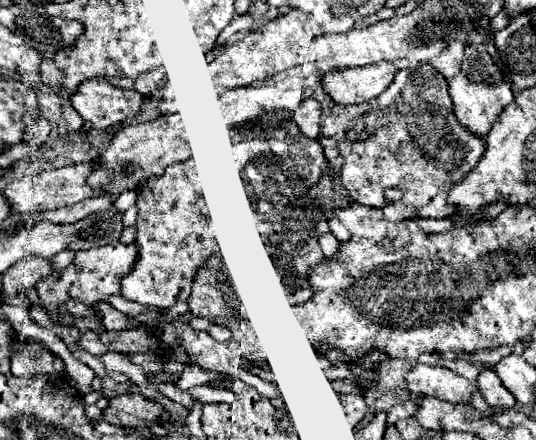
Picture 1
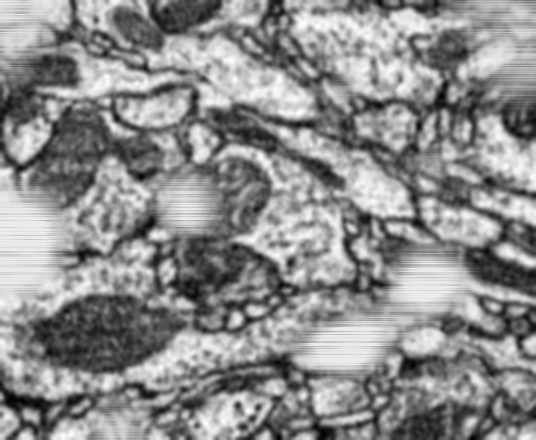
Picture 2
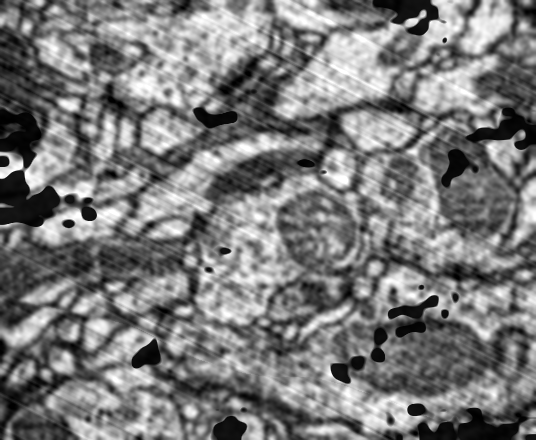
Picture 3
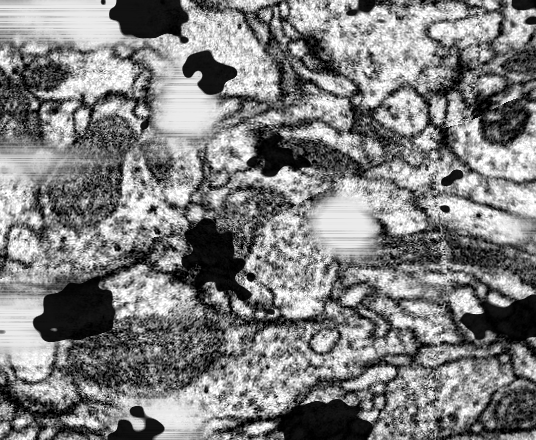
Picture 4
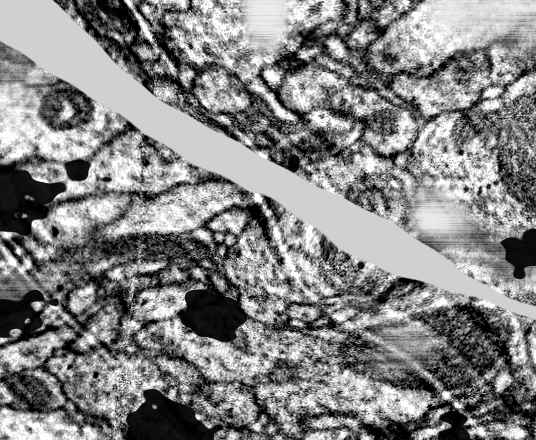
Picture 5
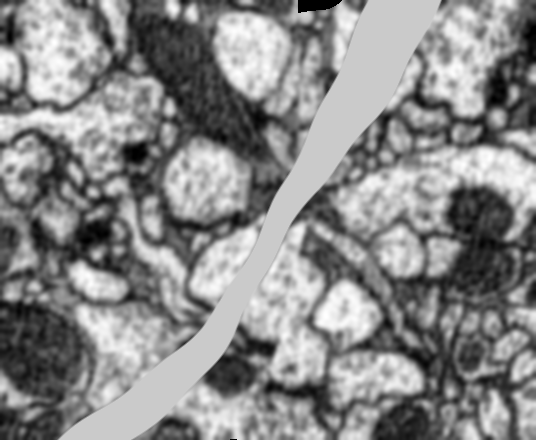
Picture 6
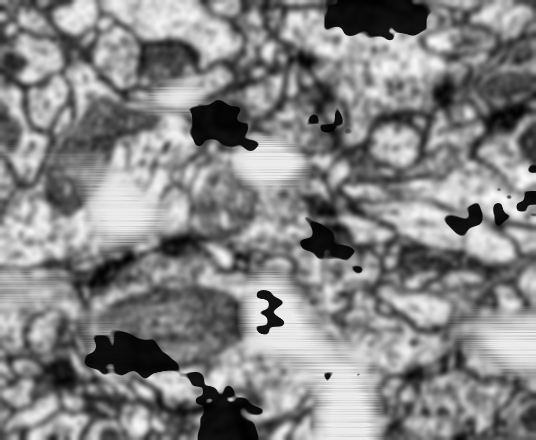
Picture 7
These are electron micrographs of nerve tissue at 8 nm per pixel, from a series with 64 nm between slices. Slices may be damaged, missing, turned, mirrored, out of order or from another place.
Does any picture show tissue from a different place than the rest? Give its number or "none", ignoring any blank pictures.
6

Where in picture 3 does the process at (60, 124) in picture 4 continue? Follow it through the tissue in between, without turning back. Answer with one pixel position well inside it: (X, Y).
(507, 150)

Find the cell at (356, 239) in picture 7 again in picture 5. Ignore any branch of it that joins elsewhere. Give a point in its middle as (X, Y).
(233, 222)

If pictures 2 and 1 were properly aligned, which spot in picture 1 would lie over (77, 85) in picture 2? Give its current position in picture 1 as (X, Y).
(429, 41)

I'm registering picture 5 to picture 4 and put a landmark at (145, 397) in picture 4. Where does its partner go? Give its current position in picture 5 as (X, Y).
(427, 389)

